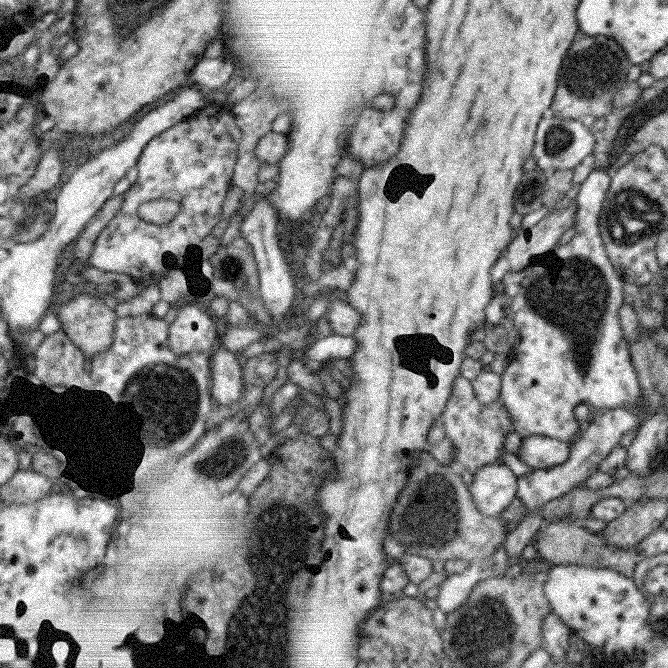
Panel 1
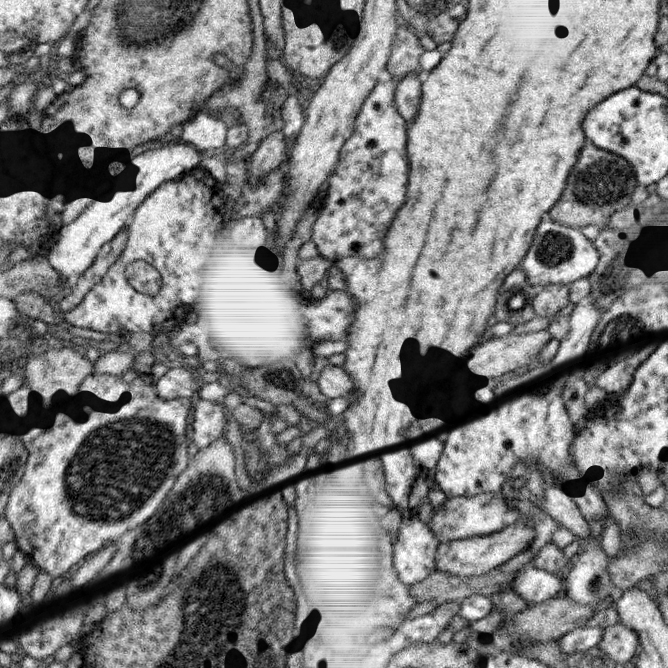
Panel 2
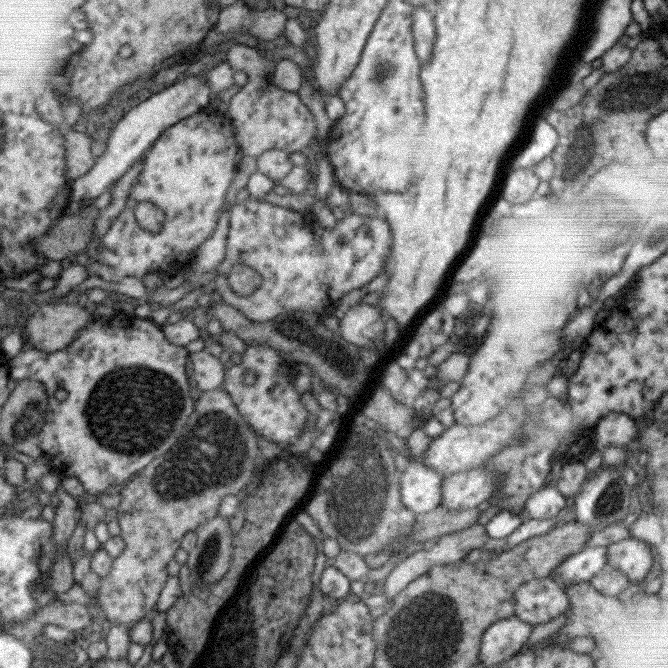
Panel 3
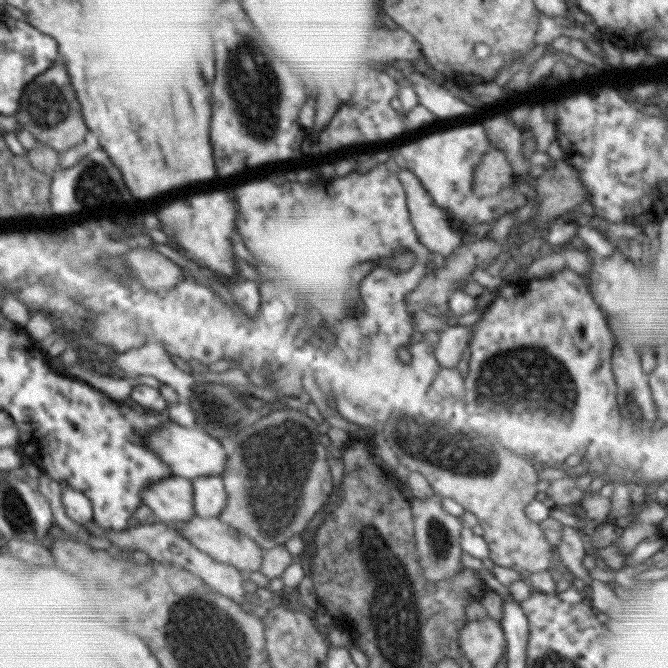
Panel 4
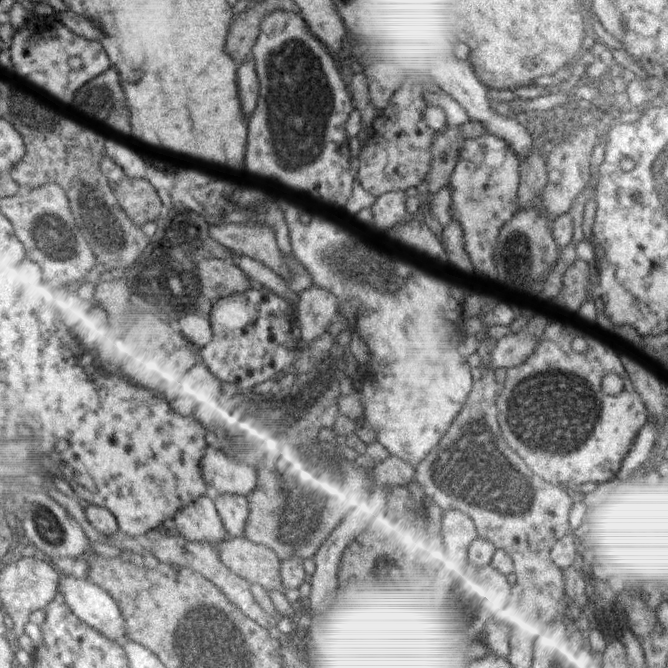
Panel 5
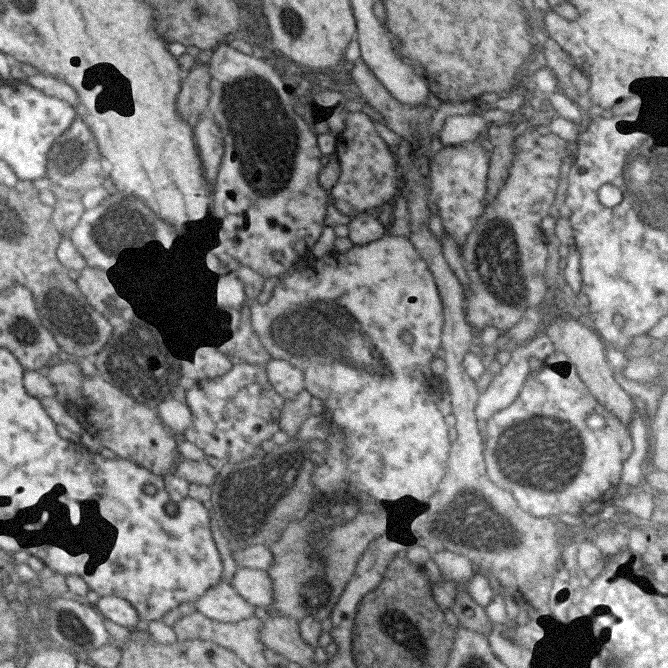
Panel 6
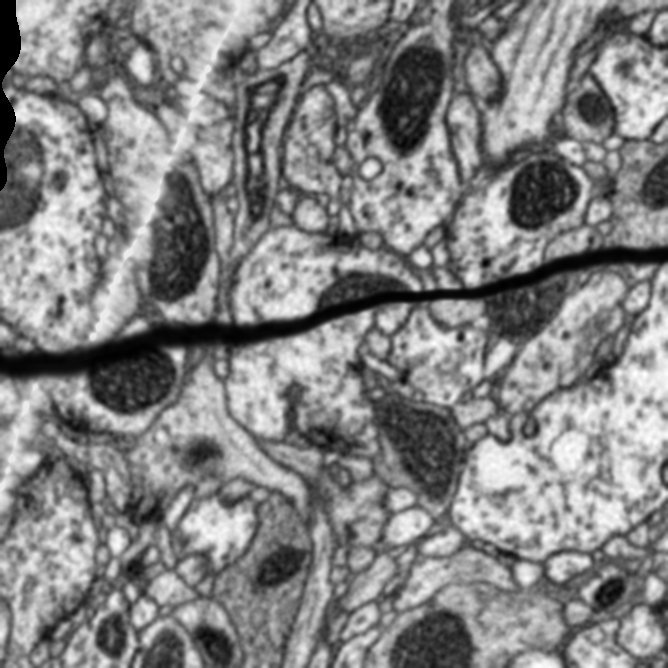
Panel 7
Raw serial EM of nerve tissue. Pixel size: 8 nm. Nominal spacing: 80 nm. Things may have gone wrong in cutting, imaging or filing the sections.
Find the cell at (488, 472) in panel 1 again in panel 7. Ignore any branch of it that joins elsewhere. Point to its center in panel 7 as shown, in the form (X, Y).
(401, 529)

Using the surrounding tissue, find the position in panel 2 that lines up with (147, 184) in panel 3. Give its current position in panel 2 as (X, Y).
(140, 238)

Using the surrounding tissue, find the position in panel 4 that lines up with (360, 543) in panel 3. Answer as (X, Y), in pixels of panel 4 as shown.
(264, 542)

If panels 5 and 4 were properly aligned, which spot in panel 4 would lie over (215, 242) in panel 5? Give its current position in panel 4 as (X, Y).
(158, 237)

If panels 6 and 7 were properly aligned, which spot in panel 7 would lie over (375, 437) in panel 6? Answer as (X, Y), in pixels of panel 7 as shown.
(299, 373)

